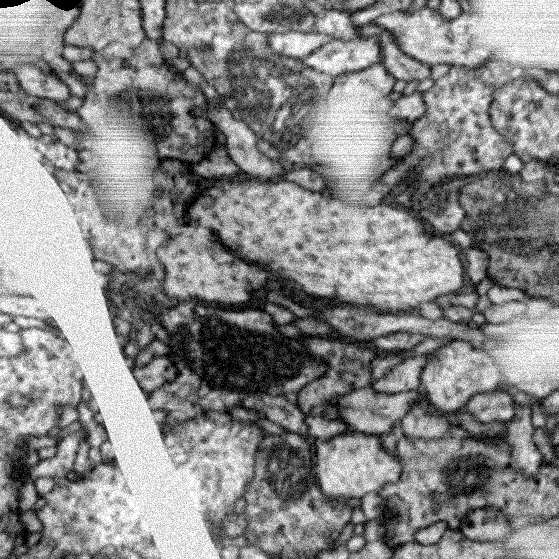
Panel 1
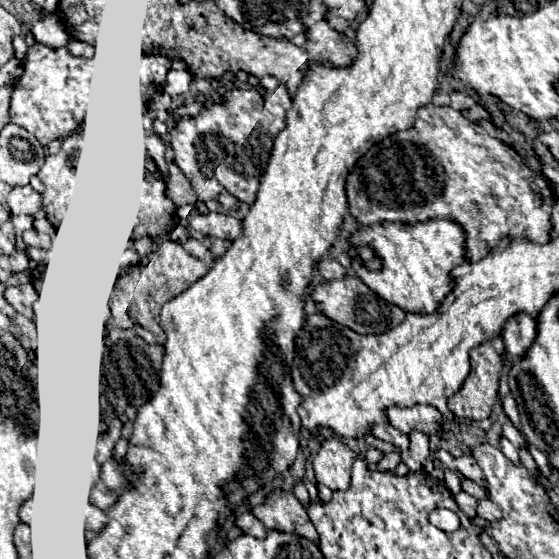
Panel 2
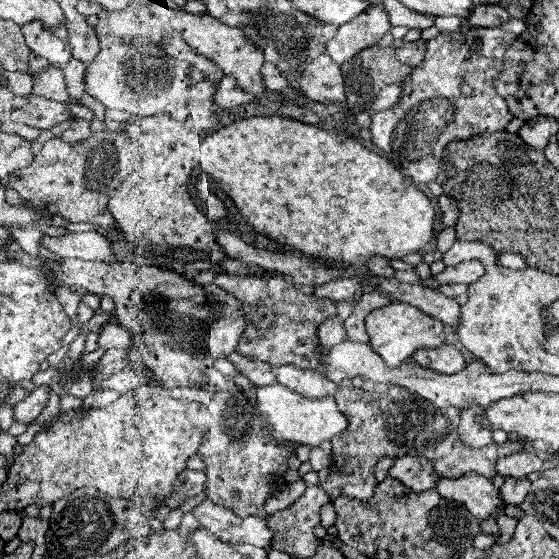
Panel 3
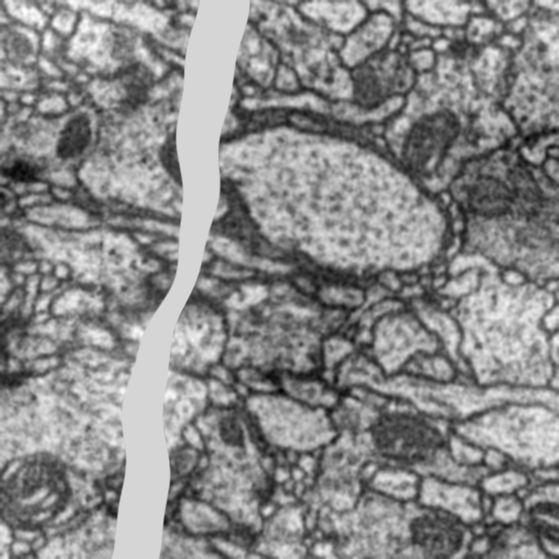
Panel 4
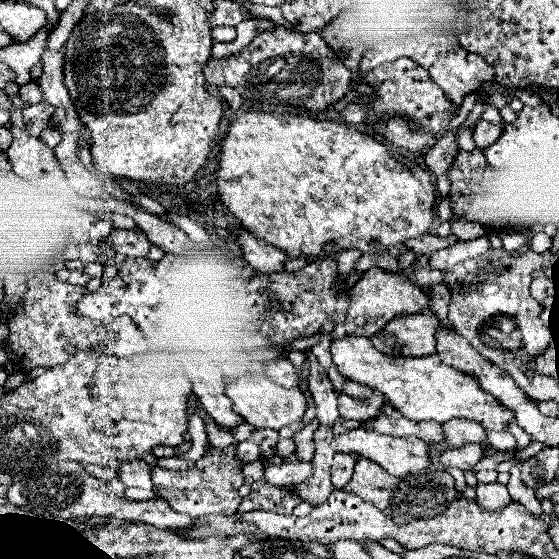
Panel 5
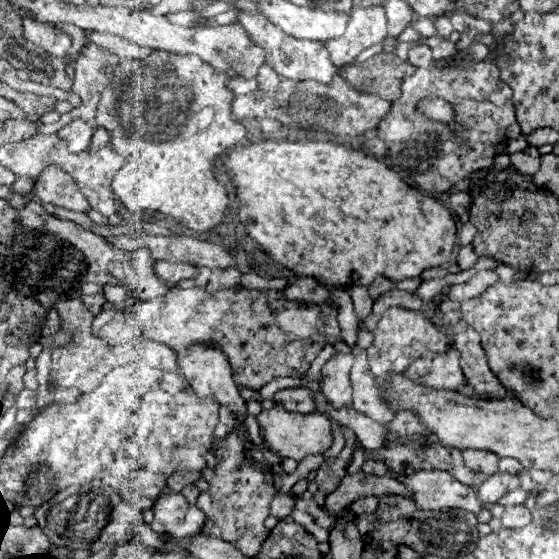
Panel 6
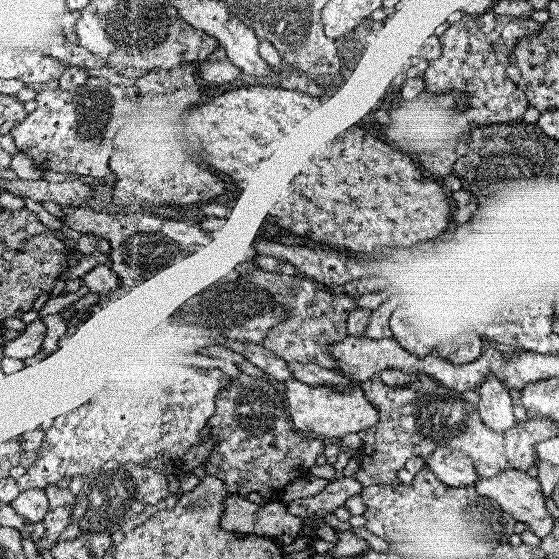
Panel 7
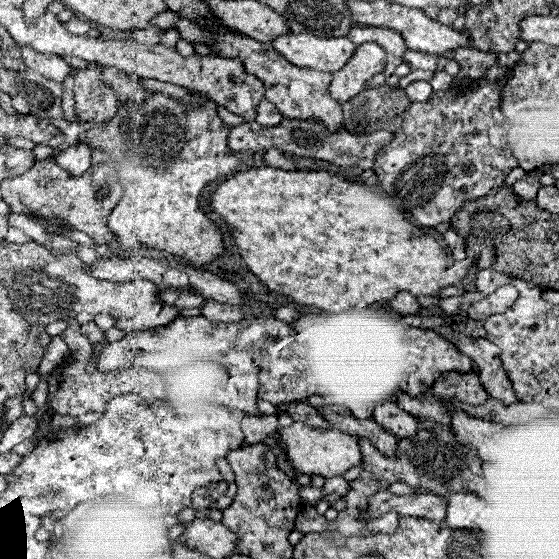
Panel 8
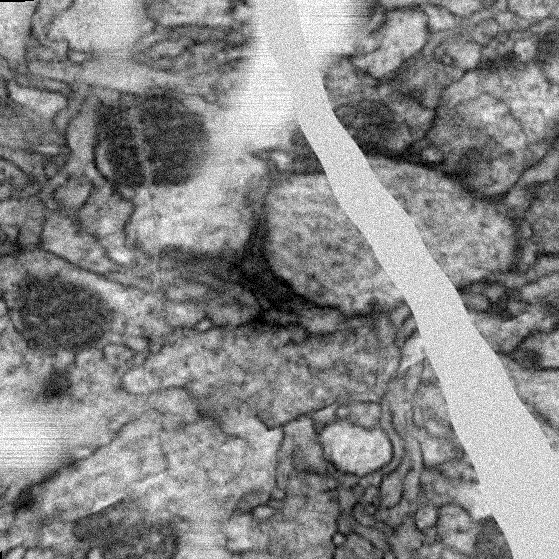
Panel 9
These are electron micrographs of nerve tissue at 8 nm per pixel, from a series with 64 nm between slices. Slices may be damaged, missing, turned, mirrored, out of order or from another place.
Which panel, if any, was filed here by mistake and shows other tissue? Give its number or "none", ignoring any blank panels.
2

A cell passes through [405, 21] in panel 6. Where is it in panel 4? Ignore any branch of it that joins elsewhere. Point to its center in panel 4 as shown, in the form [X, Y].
[376, 0]

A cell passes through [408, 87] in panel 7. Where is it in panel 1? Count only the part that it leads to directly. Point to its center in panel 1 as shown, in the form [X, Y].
[402, 146]

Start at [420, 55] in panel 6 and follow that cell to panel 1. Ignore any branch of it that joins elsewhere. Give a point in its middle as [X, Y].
[411, 107]

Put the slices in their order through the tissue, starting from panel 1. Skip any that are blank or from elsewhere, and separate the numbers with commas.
1, 7, 3, 4, 8, 6, 9, 5

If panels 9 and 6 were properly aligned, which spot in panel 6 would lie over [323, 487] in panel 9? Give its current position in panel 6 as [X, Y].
[257, 470]

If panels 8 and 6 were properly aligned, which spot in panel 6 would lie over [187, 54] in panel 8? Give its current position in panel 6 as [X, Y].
[188, 24]

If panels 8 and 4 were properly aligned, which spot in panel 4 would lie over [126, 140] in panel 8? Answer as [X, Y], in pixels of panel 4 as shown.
[101, 92]

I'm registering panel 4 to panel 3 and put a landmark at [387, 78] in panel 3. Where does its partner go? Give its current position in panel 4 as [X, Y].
[394, 88]

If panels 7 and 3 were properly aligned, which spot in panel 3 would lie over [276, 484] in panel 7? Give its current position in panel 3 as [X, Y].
[255, 495]

